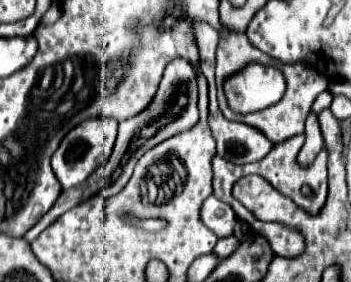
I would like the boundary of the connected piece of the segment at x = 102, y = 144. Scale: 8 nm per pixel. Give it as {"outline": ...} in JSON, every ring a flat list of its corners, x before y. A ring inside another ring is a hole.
{"outline":[[101,117,87,119,65,135,65,139,61,141,59,149,53,153,53,159,51,159,53,171,55,171,63,191,83,183,105,159,109,159,109,155,113,151,115,137,117,137,117,121,115,119,101,119]]}

